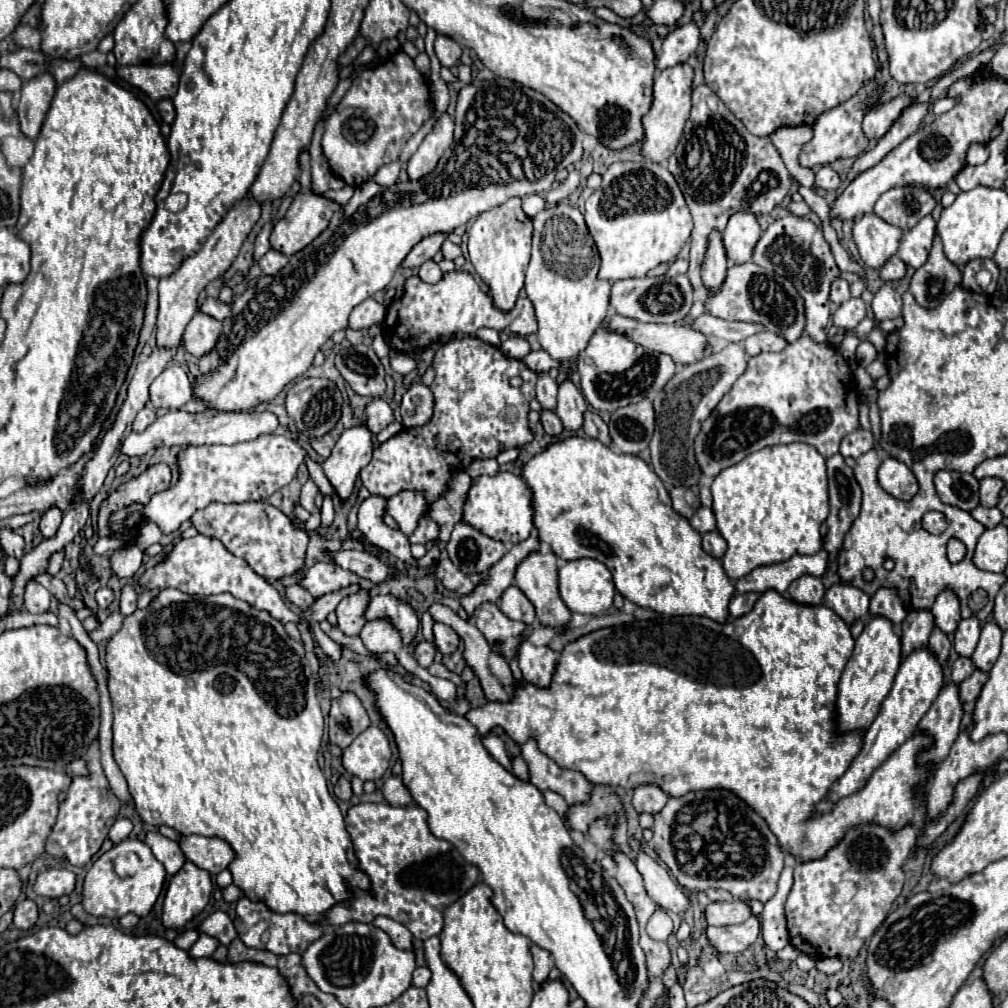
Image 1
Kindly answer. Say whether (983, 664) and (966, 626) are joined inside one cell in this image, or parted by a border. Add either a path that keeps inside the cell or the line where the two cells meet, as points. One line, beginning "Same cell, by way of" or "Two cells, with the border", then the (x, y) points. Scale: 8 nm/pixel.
Two cells, with the border (969, 657), (977, 648), (983, 625)

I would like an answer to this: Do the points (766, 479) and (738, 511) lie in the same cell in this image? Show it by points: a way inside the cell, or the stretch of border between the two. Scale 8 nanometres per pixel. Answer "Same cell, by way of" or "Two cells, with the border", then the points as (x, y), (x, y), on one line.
Same cell, by way of (739, 512)

